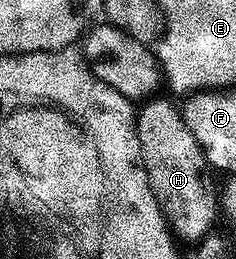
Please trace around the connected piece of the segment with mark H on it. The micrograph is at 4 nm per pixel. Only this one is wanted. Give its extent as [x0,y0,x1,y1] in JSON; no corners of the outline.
[135,95,217,242]

